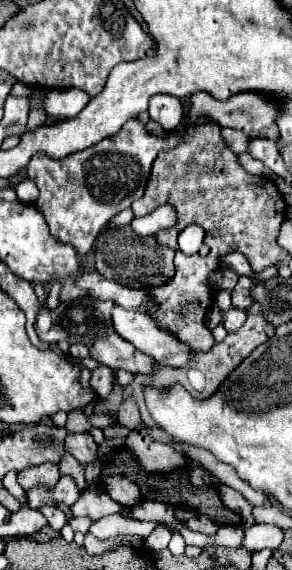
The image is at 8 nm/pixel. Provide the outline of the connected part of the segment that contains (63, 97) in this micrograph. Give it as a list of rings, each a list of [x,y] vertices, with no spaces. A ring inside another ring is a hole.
[[[48,89],[44,95],[34,91],[28,97],[30,109],[38,107],[46,113],[46,117],[52,117],[52,119],[74,117],[86,107],[88,101],[90,97],[80,89]]]

